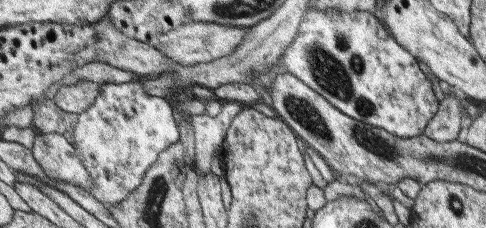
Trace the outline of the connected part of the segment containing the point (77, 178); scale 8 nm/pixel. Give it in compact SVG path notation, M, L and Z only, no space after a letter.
M39 132L32 151L43 171L55 181L65 181L85 190L92 190L95 185L69 137L57 132Z

